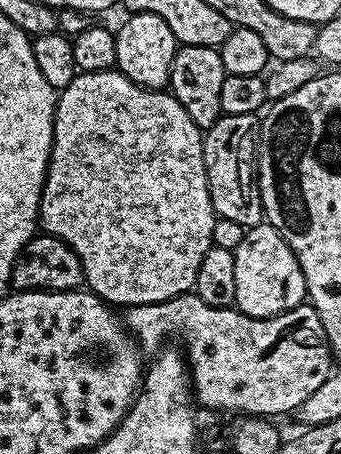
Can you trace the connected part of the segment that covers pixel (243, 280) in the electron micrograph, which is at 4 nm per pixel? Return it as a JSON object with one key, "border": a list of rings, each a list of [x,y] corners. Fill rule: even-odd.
{"border":[[[261,221],[257,227],[249,227],[238,245],[234,257],[235,310],[255,319],[269,319],[301,306],[308,299],[306,277],[282,236]]]}

